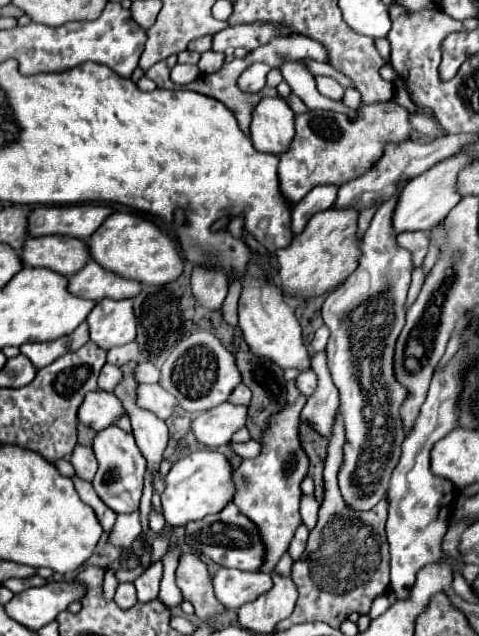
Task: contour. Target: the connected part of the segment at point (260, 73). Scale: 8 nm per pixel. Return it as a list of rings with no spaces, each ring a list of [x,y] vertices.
[[[255,62],[251,64],[241,76],[239,76],[239,86],[245,90],[245,92],[259,92],[263,86],[265,86],[265,78],[269,74],[269,64],[261,64],[261,62]]]

